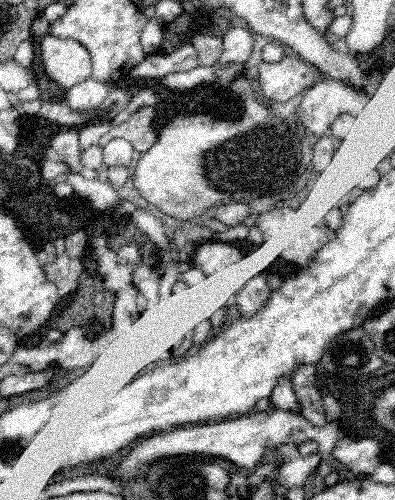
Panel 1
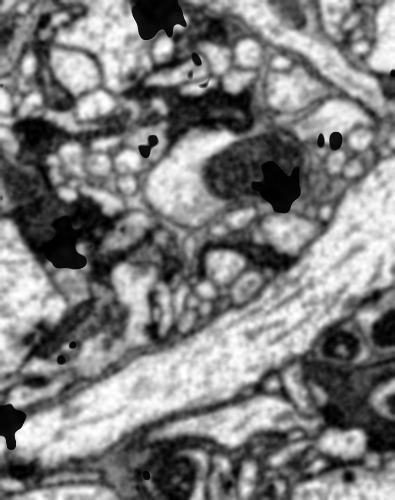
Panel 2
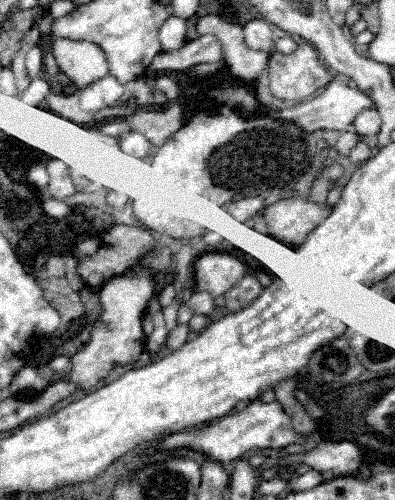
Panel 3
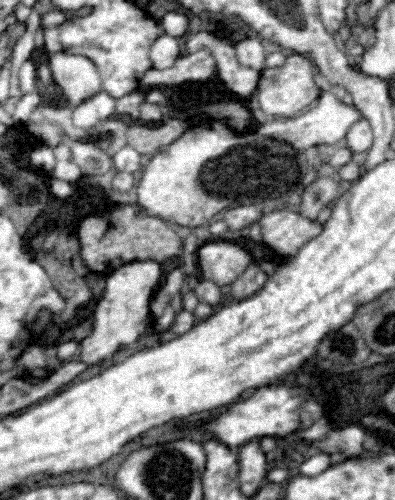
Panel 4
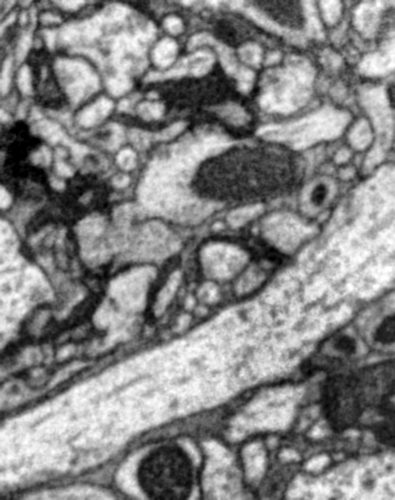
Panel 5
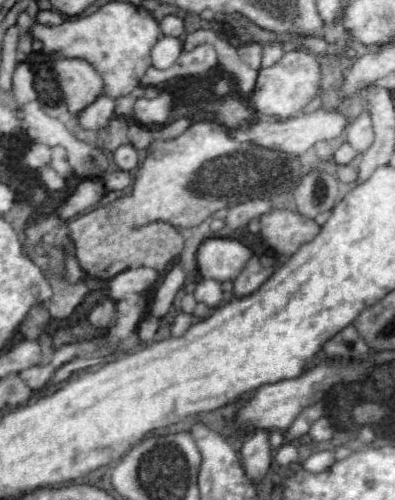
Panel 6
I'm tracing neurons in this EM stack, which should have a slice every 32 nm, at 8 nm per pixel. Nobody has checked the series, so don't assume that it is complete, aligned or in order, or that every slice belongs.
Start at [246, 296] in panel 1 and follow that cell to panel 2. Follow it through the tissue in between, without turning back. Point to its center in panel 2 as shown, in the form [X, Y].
[244, 289]

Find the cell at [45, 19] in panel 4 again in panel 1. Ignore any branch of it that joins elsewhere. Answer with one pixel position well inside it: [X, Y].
[54, 12]

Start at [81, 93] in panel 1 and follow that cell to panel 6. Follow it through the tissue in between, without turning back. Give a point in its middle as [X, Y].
[95, 117]

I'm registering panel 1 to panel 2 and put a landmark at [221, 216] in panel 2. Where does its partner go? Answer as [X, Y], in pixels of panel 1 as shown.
[215, 210]

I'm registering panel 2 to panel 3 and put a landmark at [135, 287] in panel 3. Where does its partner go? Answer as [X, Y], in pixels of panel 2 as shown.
[143, 271]

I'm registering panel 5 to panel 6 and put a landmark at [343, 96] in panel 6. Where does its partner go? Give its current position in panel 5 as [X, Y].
[343, 96]

